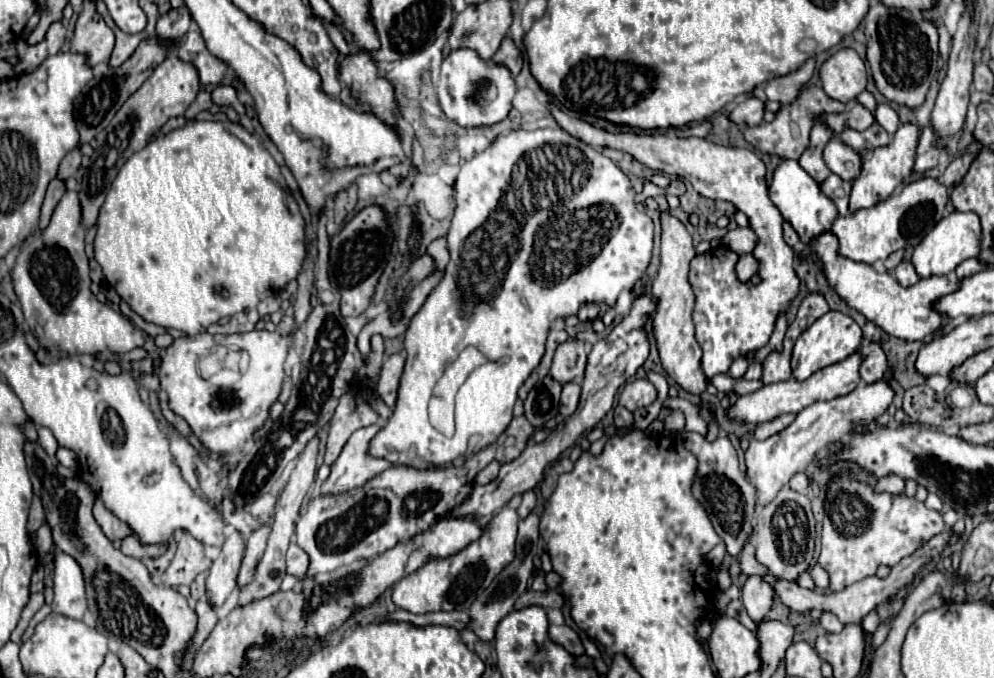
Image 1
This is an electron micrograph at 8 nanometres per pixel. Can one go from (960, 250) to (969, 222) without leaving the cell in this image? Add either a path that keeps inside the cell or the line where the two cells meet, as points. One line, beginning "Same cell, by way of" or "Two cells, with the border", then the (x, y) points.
Same cell, by way of (957, 233)

